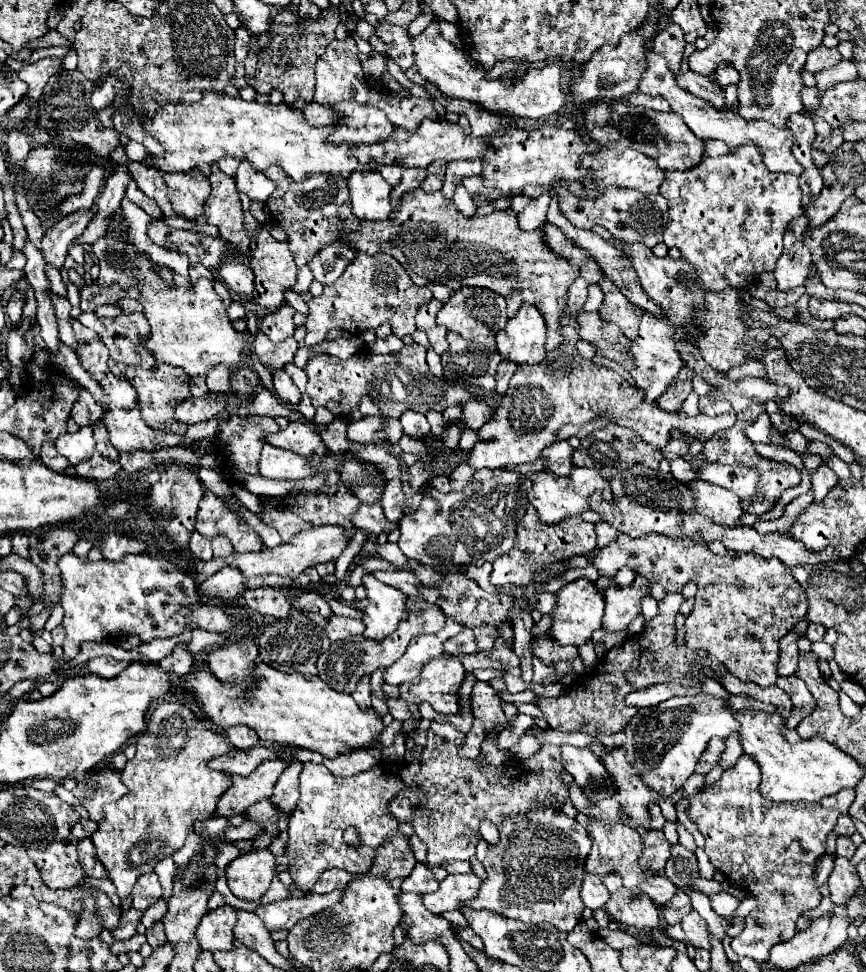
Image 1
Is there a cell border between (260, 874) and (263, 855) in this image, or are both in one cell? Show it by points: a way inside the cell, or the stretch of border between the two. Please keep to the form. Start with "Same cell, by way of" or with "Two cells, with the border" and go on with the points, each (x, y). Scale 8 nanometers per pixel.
Same cell, by way of (266, 865)

